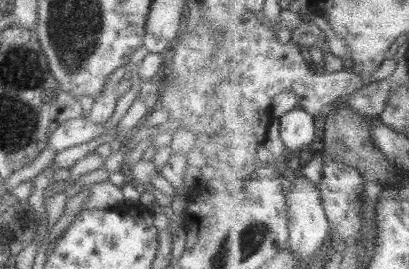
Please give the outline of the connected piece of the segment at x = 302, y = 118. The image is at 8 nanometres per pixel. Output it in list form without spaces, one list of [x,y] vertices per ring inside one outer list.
[[[296,105],[281,117],[281,138],[288,153],[298,155],[316,139],[315,115]]]

